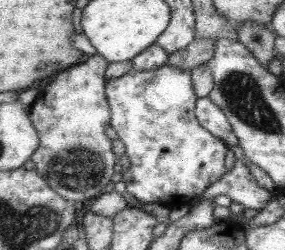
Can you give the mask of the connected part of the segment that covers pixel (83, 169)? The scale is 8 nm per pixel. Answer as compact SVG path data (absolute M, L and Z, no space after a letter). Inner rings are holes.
M98 53L85 57L80 63L70 66L70 69L57 73L46 87L40 89L29 108L32 123L39 133L39 146L31 157L36 166L35 171L60 197L77 205L84 199L100 198L115 174L116 155L112 152L112 140L106 135L106 127L111 125L111 109L105 94L108 64L109 61Z

